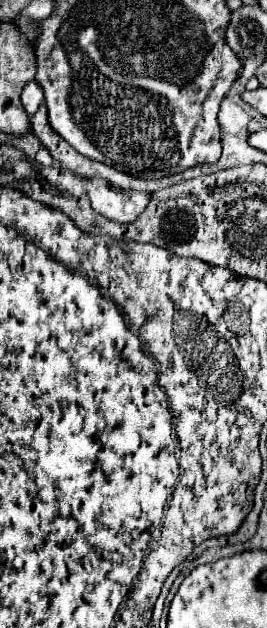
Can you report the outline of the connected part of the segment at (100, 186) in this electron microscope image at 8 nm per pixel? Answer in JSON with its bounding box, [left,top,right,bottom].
[86,178,150,224]

